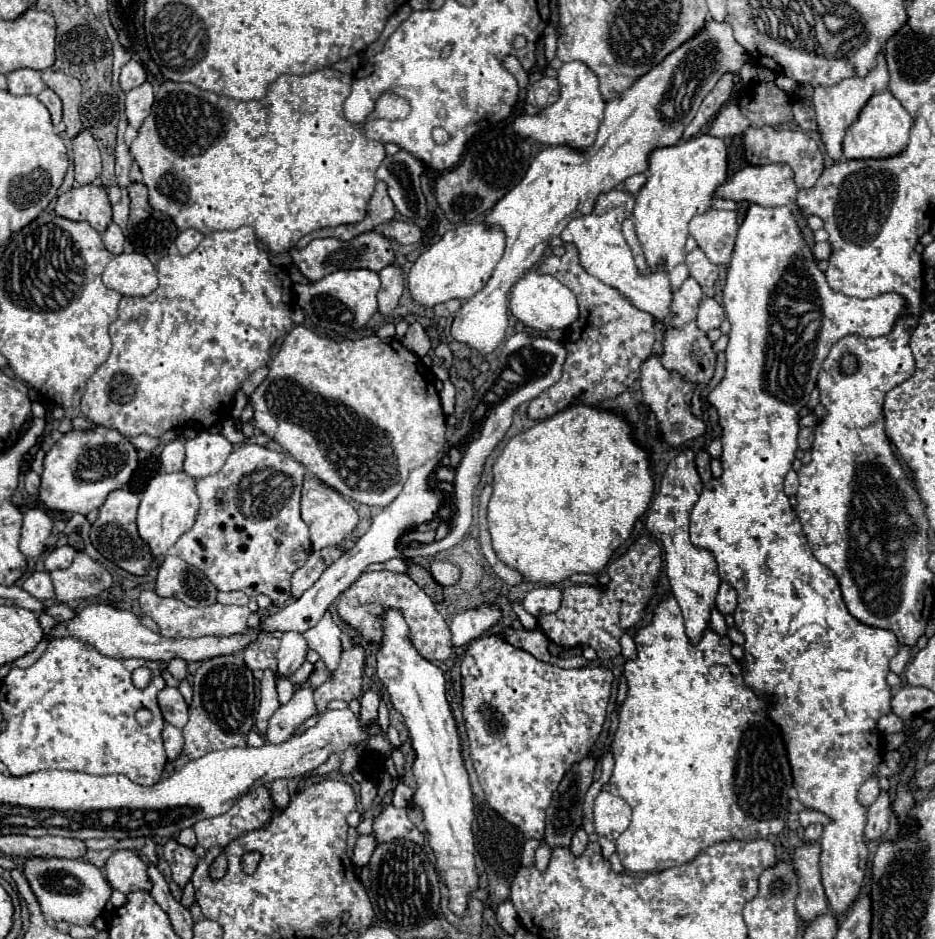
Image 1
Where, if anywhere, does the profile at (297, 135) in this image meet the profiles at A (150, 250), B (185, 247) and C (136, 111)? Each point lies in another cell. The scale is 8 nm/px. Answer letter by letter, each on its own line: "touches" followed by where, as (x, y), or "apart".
A: touches (158, 210)
B: touches (192, 228)
C: touches (149, 112)

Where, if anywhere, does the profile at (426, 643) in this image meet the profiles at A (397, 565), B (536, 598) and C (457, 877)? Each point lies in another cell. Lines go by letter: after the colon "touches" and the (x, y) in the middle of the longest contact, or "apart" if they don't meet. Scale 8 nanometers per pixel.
A: touches (388, 570)
B: apart
C: touches (407, 634)

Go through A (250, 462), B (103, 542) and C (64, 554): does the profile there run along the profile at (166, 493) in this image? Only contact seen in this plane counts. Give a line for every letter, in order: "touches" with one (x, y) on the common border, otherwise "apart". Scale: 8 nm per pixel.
A: touches (194, 521)
B: touches (141, 536)
C: apart

